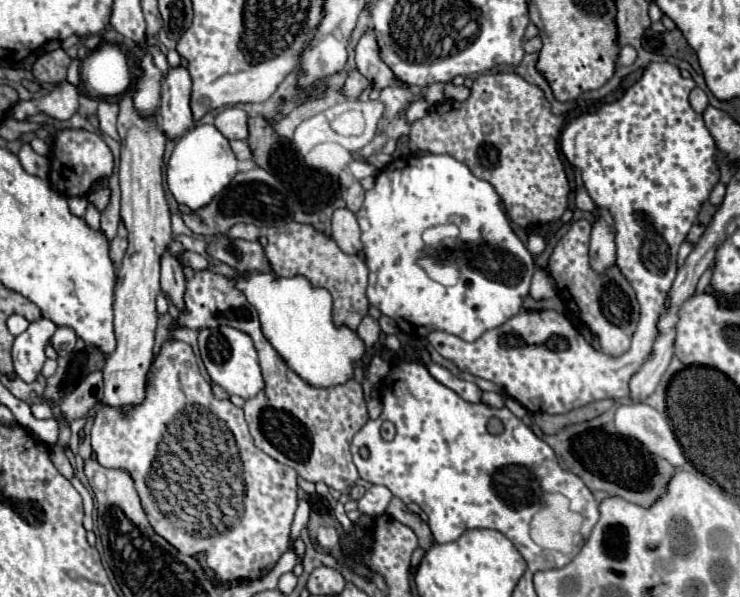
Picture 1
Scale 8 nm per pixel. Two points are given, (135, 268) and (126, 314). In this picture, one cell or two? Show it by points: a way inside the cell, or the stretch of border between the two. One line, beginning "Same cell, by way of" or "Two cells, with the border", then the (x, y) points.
Same cell, by way of (126, 291)

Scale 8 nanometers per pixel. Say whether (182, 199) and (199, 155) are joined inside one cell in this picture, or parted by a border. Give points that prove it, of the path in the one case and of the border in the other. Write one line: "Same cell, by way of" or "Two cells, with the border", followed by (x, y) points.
Same cell, by way of (192, 189)

